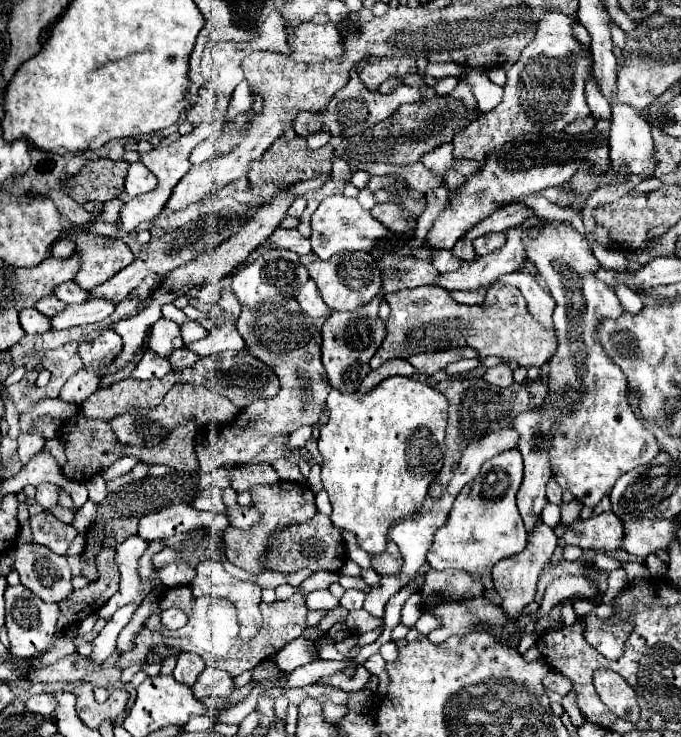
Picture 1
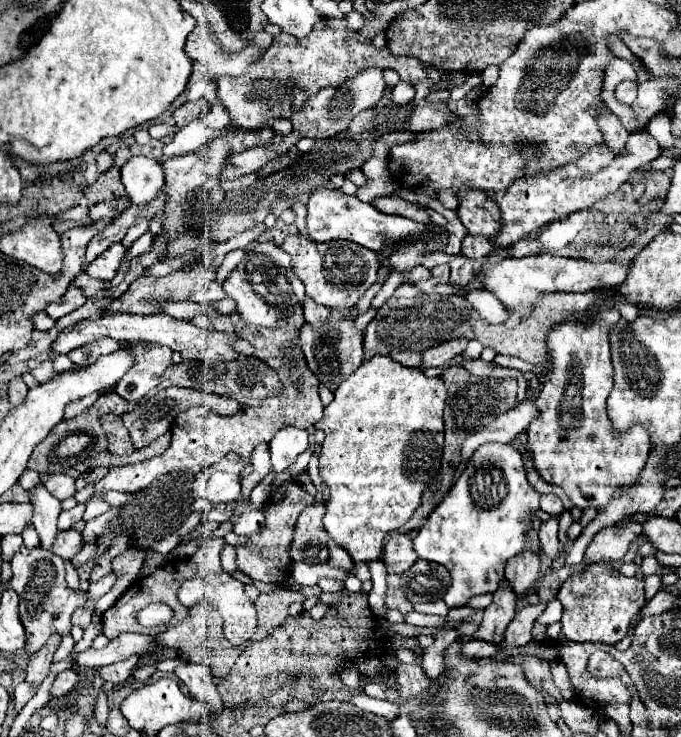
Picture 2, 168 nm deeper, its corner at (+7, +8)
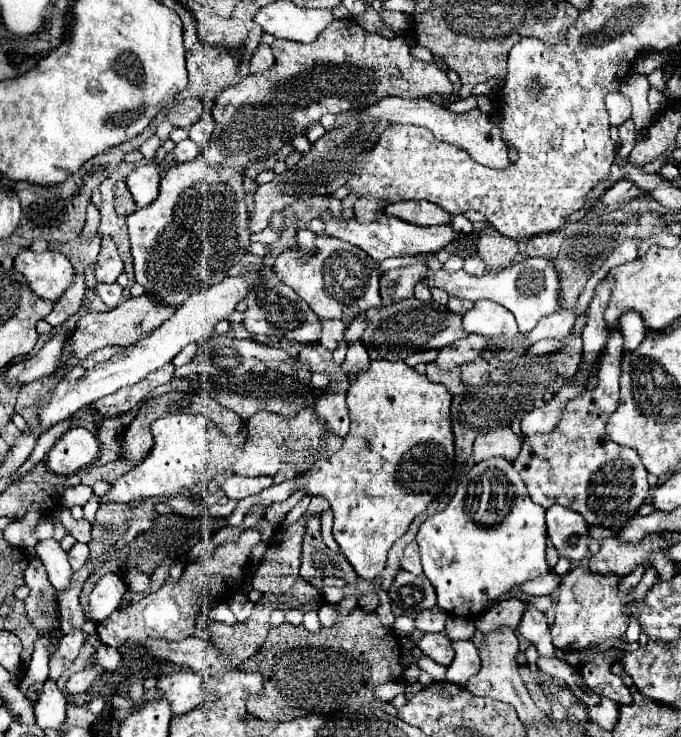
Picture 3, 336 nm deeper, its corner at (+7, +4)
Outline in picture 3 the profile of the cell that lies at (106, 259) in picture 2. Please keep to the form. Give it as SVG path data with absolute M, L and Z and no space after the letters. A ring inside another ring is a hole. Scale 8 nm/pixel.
M102 237L98 263L96 263L96 279L100 283L116 283L116 279L122 271L124 271L124 265L118 255L116 243L110 237Z

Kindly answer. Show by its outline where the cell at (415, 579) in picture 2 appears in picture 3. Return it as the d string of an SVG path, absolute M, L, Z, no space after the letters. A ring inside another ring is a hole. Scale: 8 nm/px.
M398 571L388 595L396 613L418 613L436 605L432 583L424 575L412 575L406 571Z

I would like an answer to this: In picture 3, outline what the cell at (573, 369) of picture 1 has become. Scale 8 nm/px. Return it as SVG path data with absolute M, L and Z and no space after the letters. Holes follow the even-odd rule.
M612 329L604 355L596 367L598 385L586 389L580 399L568 403L566 415L550 435L526 437L522 453L512 463L534 503L544 509L560 503L580 513L592 527L622 527L626 517L632 517L650 497L646 481L648 471L636 451L614 443L606 433L606 423L620 405L618 379L622 353L622 335L618 329Z

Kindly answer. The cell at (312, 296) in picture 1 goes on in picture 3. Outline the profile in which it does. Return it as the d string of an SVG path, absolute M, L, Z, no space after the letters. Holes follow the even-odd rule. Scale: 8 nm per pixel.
M324 319L320 345L326 347L328 351L334 351L344 341L344 329L346 329L346 323L342 319Z

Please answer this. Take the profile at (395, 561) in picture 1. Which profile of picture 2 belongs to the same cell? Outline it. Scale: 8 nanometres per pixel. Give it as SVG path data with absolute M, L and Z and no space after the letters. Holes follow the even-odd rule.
M394 533L388 537L386 545L384 545L384 565L388 573L396 573L402 575L406 569L410 569L410 565L414 565L414 561L418 559L414 547L412 547L412 539L404 533Z

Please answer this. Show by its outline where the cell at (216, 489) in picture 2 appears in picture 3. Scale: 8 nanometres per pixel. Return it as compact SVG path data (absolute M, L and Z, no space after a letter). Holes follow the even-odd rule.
M232 475L224 481L222 491L226 493L228 499L244 499L244 497L260 493L262 489L270 487L272 483L274 483L272 477L238 477L238 475Z

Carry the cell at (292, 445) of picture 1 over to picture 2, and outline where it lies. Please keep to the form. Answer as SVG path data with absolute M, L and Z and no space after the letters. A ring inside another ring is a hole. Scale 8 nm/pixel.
M284 427L280 429L274 439L270 441L270 453L272 453L272 471L282 473L286 471L296 457L310 447L308 443L308 431L298 427Z

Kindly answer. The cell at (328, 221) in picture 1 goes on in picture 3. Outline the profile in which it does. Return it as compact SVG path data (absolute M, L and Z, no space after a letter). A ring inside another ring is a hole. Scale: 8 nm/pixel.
M326 209L326 211L320 213L320 219L324 219L326 233L330 237L336 237L336 239L342 239L342 241L348 241L348 243L360 247L362 251L366 251L376 261L382 261L382 259L388 259L388 257L404 257L404 255L418 255L418 253L436 253L442 247L446 247L448 243L452 243L454 239L460 237L460 233L456 229L452 229L450 225L414 227L410 223L404 223L402 219L394 219L394 217L386 217L386 215L380 215L370 225L362 225L356 219L352 219L352 221L346 221L346 227L342 227L330 215L330 211Z

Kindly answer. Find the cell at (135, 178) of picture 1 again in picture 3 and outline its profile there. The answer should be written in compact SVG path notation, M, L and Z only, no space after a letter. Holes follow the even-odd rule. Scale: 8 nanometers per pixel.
M146 163L136 167L128 179L128 189L136 201L138 207L146 207L158 197L158 185L160 185L160 171L156 163Z

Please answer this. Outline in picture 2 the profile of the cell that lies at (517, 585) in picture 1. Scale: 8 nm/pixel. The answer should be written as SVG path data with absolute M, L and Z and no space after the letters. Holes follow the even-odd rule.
M502 579L498 585L498 591L494 593L494 601L484 611L484 619L480 629L474 633L474 639L484 639L492 643L500 643L504 637L504 631L508 623L516 615L516 591L512 591L512 585L508 579Z

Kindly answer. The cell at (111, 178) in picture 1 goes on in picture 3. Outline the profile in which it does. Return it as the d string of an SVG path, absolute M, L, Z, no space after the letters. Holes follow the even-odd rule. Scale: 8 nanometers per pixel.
M118 181L118 183L116 183L114 195L116 195L116 201L114 201L114 205L116 205L116 213L118 213L118 215L126 217L126 215L130 215L130 213L134 213L134 211L138 209L124 181Z

